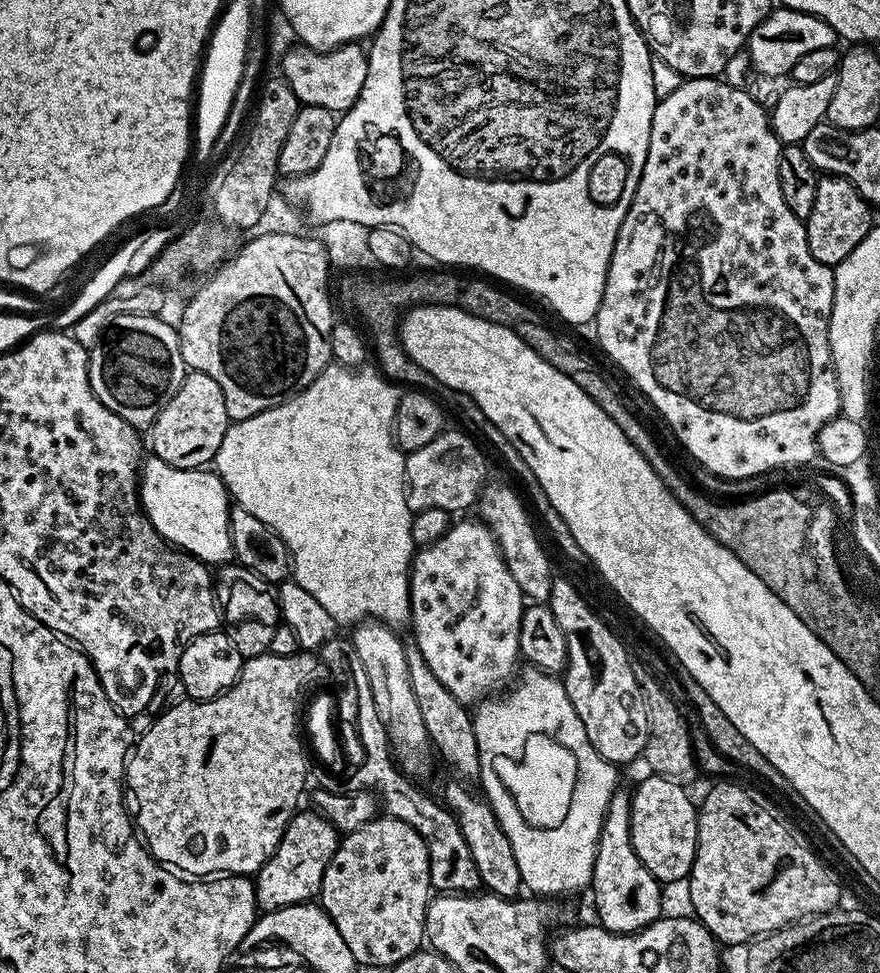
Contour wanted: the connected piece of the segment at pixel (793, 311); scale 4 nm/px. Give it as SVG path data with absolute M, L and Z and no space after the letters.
M698 76L695 78L684 78L681 84L672 94L657 99L654 118L650 126L650 146L646 166L642 166L640 181L636 187L634 198L626 210L626 218L622 218L622 226L618 230L618 238L614 242L612 257L608 263L606 274L606 286L602 290L602 302L596 311L594 329L596 336L600 339L600 348L640 387L640 392L664 415L666 423L672 427L672 432L684 443L684 448L705 468L716 476L725 476L728 480L748 480L751 476L760 476L763 472L772 472L775 468L784 468L787 464L808 464L812 459L817 459L817 436L824 424L841 415L840 391L836 381L836 371L832 365L832 351L830 350L830 338L828 337L828 323L832 313L834 302L834 278L835 271L829 265L818 262L814 254L810 254L810 242L808 241L808 230L805 221L800 220L786 206L786 198L782 198L782 186L778 182L778 162L780 161L780 149L782 145L772 129L770 112L767 107L763 108L754 97L732 84L727 84L724 78L713 78L710 76Z

